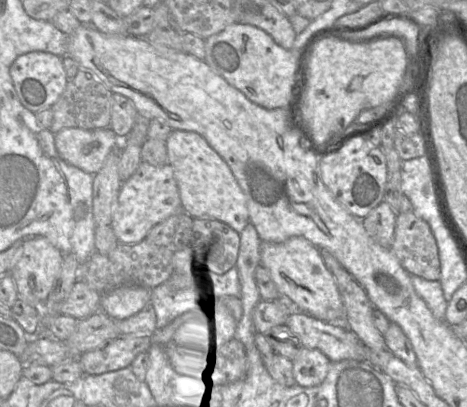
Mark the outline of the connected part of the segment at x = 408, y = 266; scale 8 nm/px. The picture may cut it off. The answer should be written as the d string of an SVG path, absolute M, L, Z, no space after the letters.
M414 212L397 214L389 249L409 274L439 281L440 261L435 237L429 224Z

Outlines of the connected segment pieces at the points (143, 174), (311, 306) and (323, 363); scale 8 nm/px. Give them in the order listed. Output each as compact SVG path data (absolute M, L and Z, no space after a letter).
M142 161L136 172L121 184L110 226L119 243L137 244L146 238L153 226L182 211L179 189L171 165L153 166Z
M294 236L281 243L261 243L261 266L269 270L270 276L283 298L289 298L295 307L322 321L338 321L344 317L344 307L333 274L326 267L322 251L304 237Z
M302 347L292 359L293 377L303 387L320 385L327 376L331 361L318 349Z

